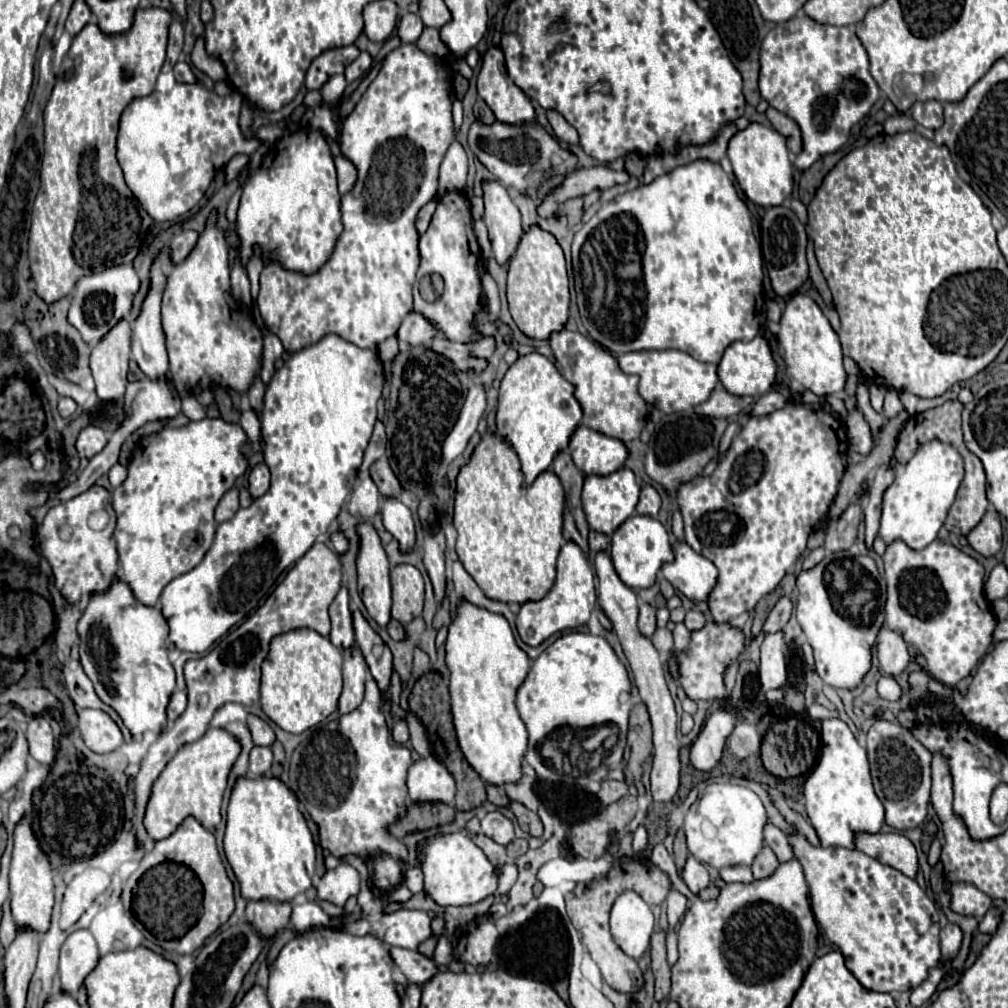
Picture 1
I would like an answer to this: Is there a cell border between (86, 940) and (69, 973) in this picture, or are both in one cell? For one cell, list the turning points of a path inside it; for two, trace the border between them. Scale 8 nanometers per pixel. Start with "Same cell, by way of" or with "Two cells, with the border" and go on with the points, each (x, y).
Same cell, by way of (85, 953)

